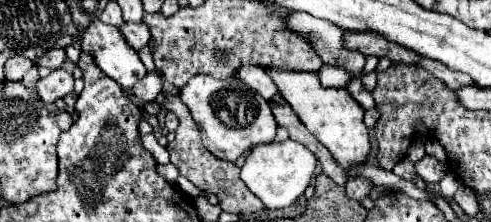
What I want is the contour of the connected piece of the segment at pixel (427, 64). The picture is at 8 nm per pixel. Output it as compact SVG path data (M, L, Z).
M420 58L420 62L416 64L418 68L426 68L430 74L438 76L448 88L452 90L458 90L458 88L464 88L464 86L474 86L474 80L466 74L458 74L458 72L450 72L444 64L436 62L436 60L430 60L430 58Z

